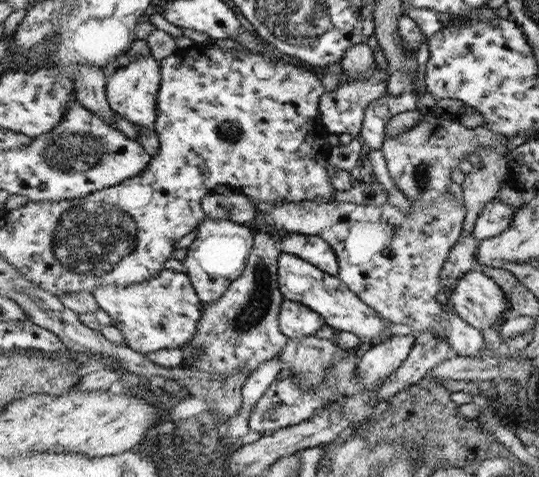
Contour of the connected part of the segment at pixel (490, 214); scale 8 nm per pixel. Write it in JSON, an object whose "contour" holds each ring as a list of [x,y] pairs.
{"contour":[[[498,199],[489,201],[475,221],[473,236],[480,242],[483,239],[496,237],[511,226],[514,216],[515,210],[508,204]]]}

